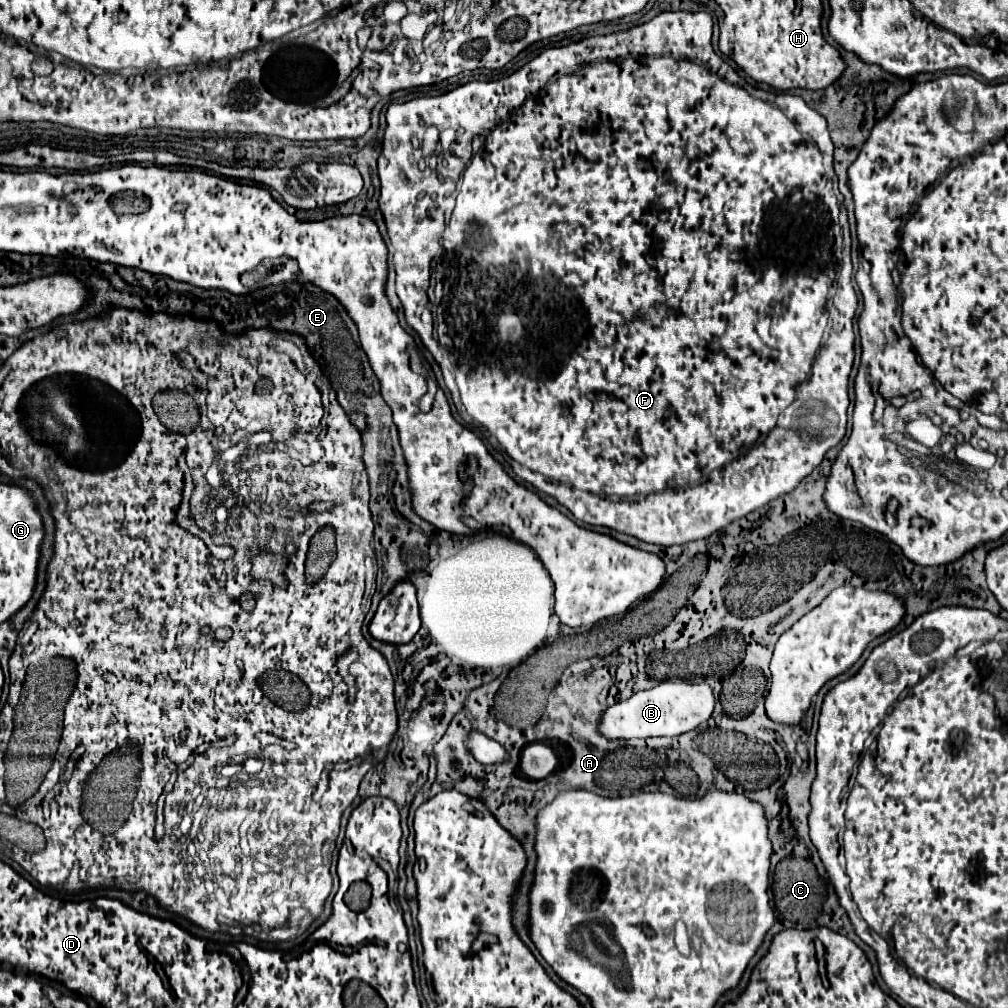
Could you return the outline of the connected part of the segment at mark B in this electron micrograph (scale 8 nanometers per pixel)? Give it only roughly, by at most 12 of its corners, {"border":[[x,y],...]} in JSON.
{"border":[[661,682],[607,706],[607,740],[679,736],[707,722],[707,682]]}

